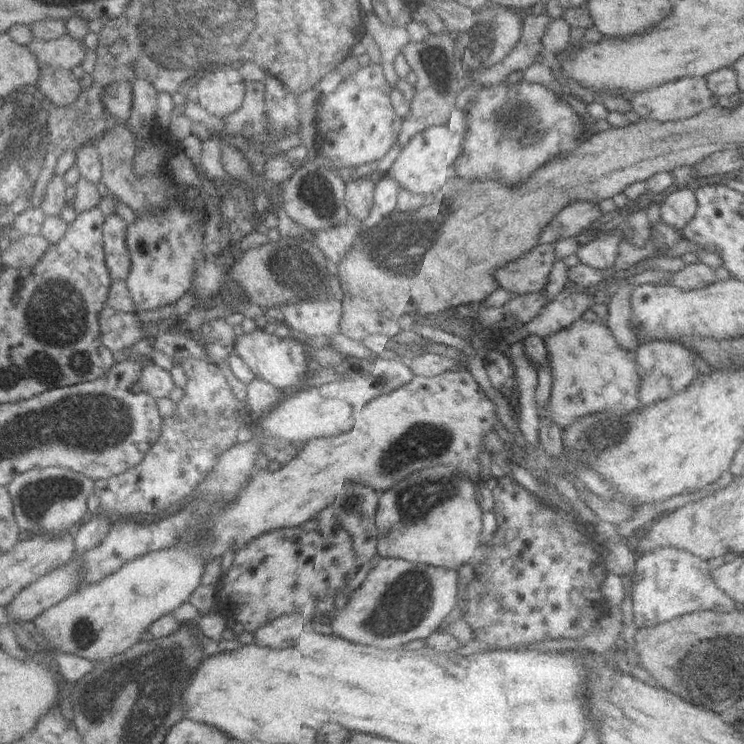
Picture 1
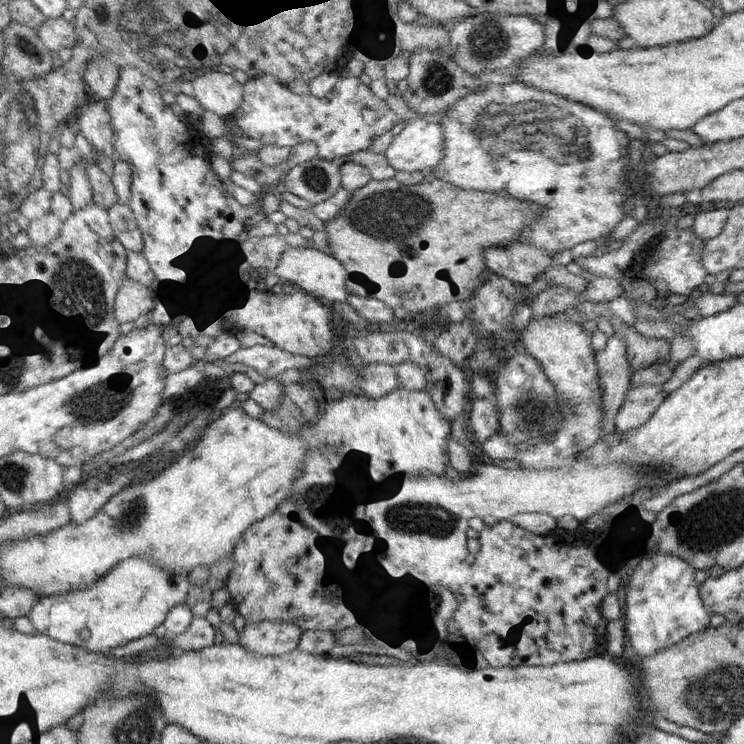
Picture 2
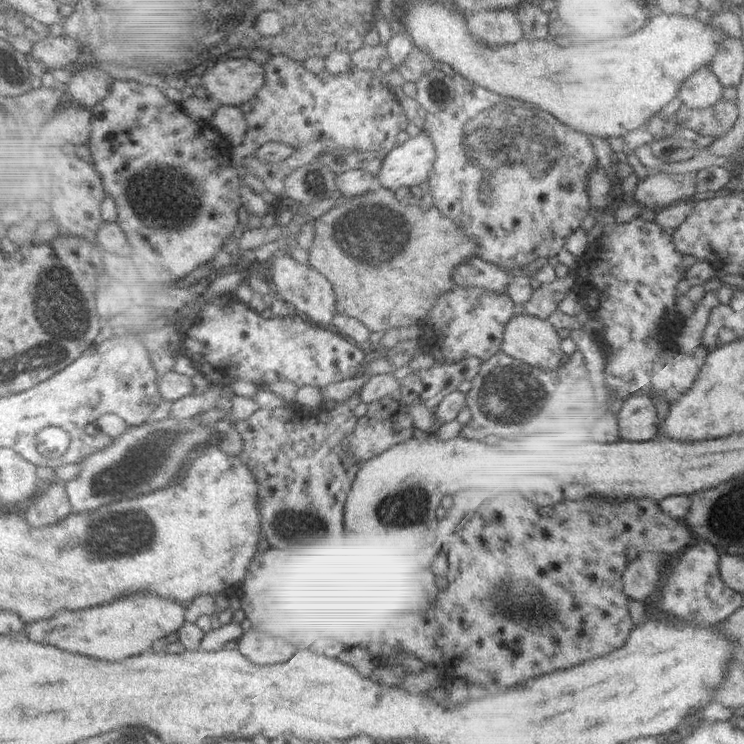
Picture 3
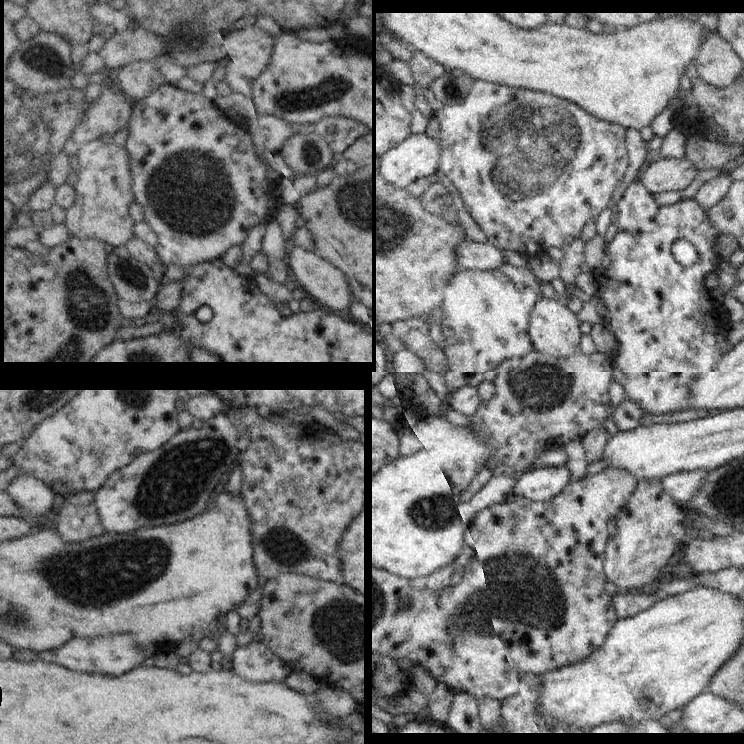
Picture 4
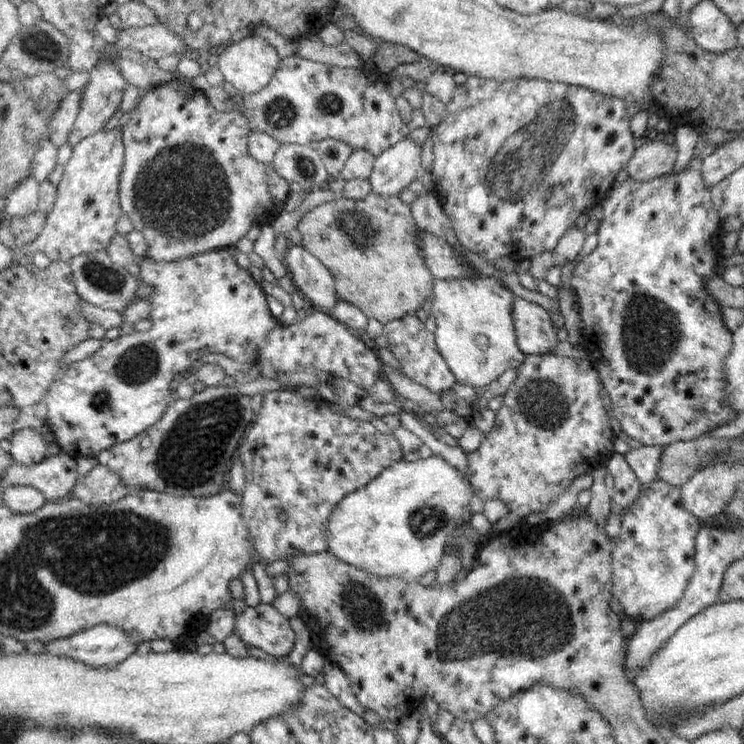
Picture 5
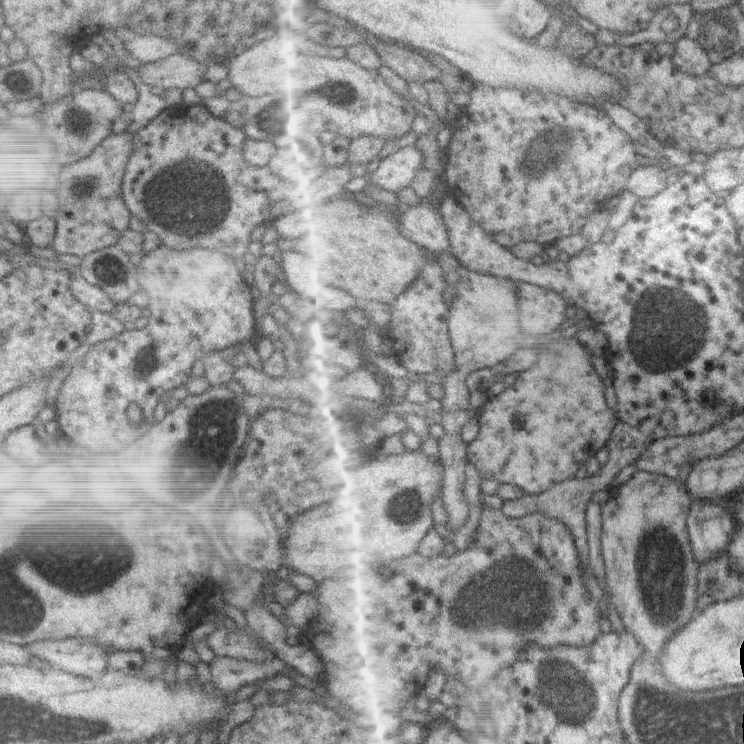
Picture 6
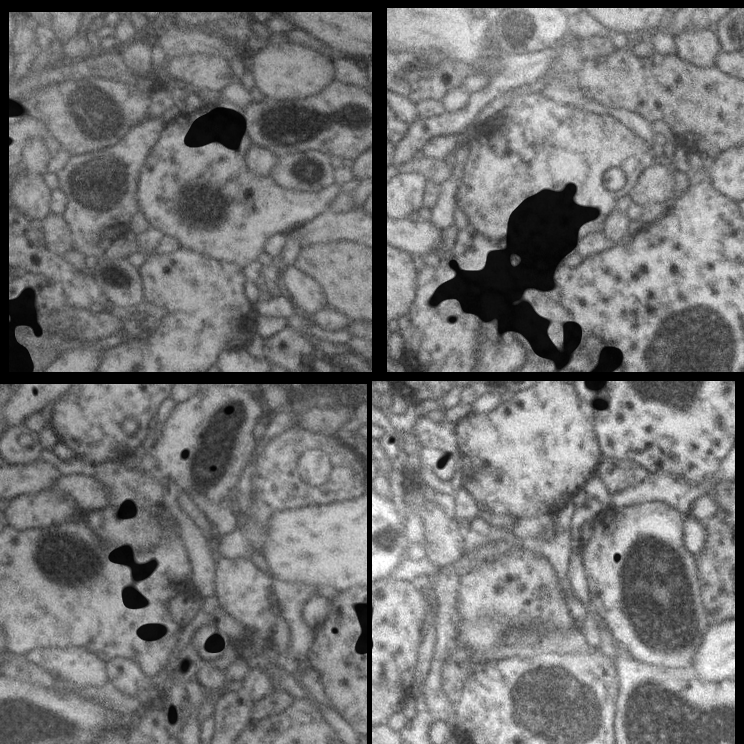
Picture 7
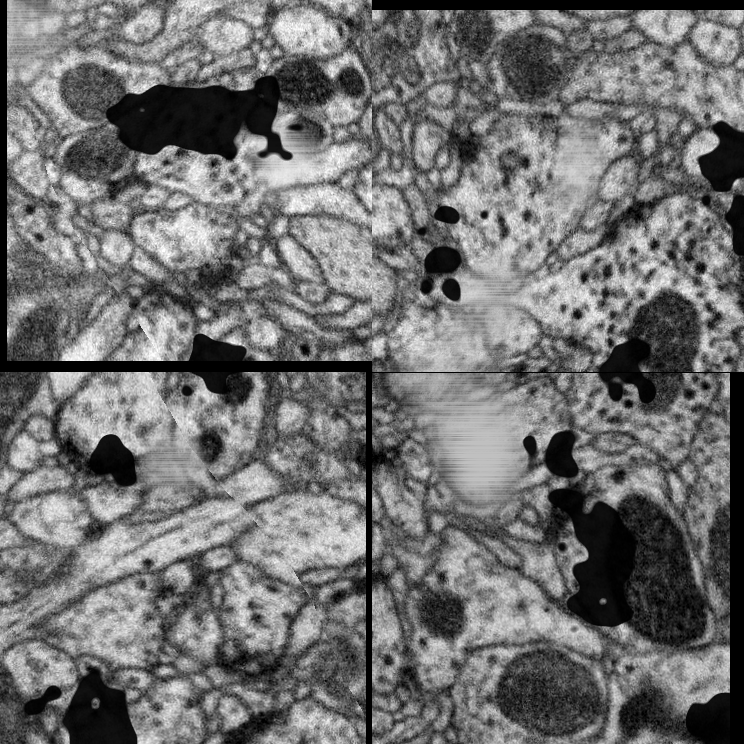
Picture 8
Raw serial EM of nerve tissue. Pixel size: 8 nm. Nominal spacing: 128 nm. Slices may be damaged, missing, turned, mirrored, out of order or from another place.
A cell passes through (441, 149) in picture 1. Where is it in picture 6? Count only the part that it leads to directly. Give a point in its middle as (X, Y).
(398, 170)

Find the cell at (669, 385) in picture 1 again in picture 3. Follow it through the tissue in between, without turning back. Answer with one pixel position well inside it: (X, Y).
(638, 421)

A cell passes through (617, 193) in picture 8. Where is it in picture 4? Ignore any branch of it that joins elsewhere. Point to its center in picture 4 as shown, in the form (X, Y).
(665, 175)

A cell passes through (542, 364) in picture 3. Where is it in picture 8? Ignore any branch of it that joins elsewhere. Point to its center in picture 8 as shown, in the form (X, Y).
(512, 334)

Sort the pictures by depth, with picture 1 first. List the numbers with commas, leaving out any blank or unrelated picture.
1, 2, 3, 4, 5, 6, 7, 8

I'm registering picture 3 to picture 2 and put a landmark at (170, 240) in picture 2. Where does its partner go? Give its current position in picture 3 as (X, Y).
(156, 248)

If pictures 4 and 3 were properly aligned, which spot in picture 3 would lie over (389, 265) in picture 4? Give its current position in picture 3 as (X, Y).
(374, 275)

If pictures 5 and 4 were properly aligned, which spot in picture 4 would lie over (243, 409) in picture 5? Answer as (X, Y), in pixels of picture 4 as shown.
(240, 441)

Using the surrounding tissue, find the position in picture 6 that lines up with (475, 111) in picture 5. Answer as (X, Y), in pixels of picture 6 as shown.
(486, 114)

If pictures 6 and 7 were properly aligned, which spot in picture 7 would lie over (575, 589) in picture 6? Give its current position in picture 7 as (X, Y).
(566, 608)

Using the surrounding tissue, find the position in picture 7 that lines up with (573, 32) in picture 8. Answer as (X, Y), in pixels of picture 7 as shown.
(601, 42)

